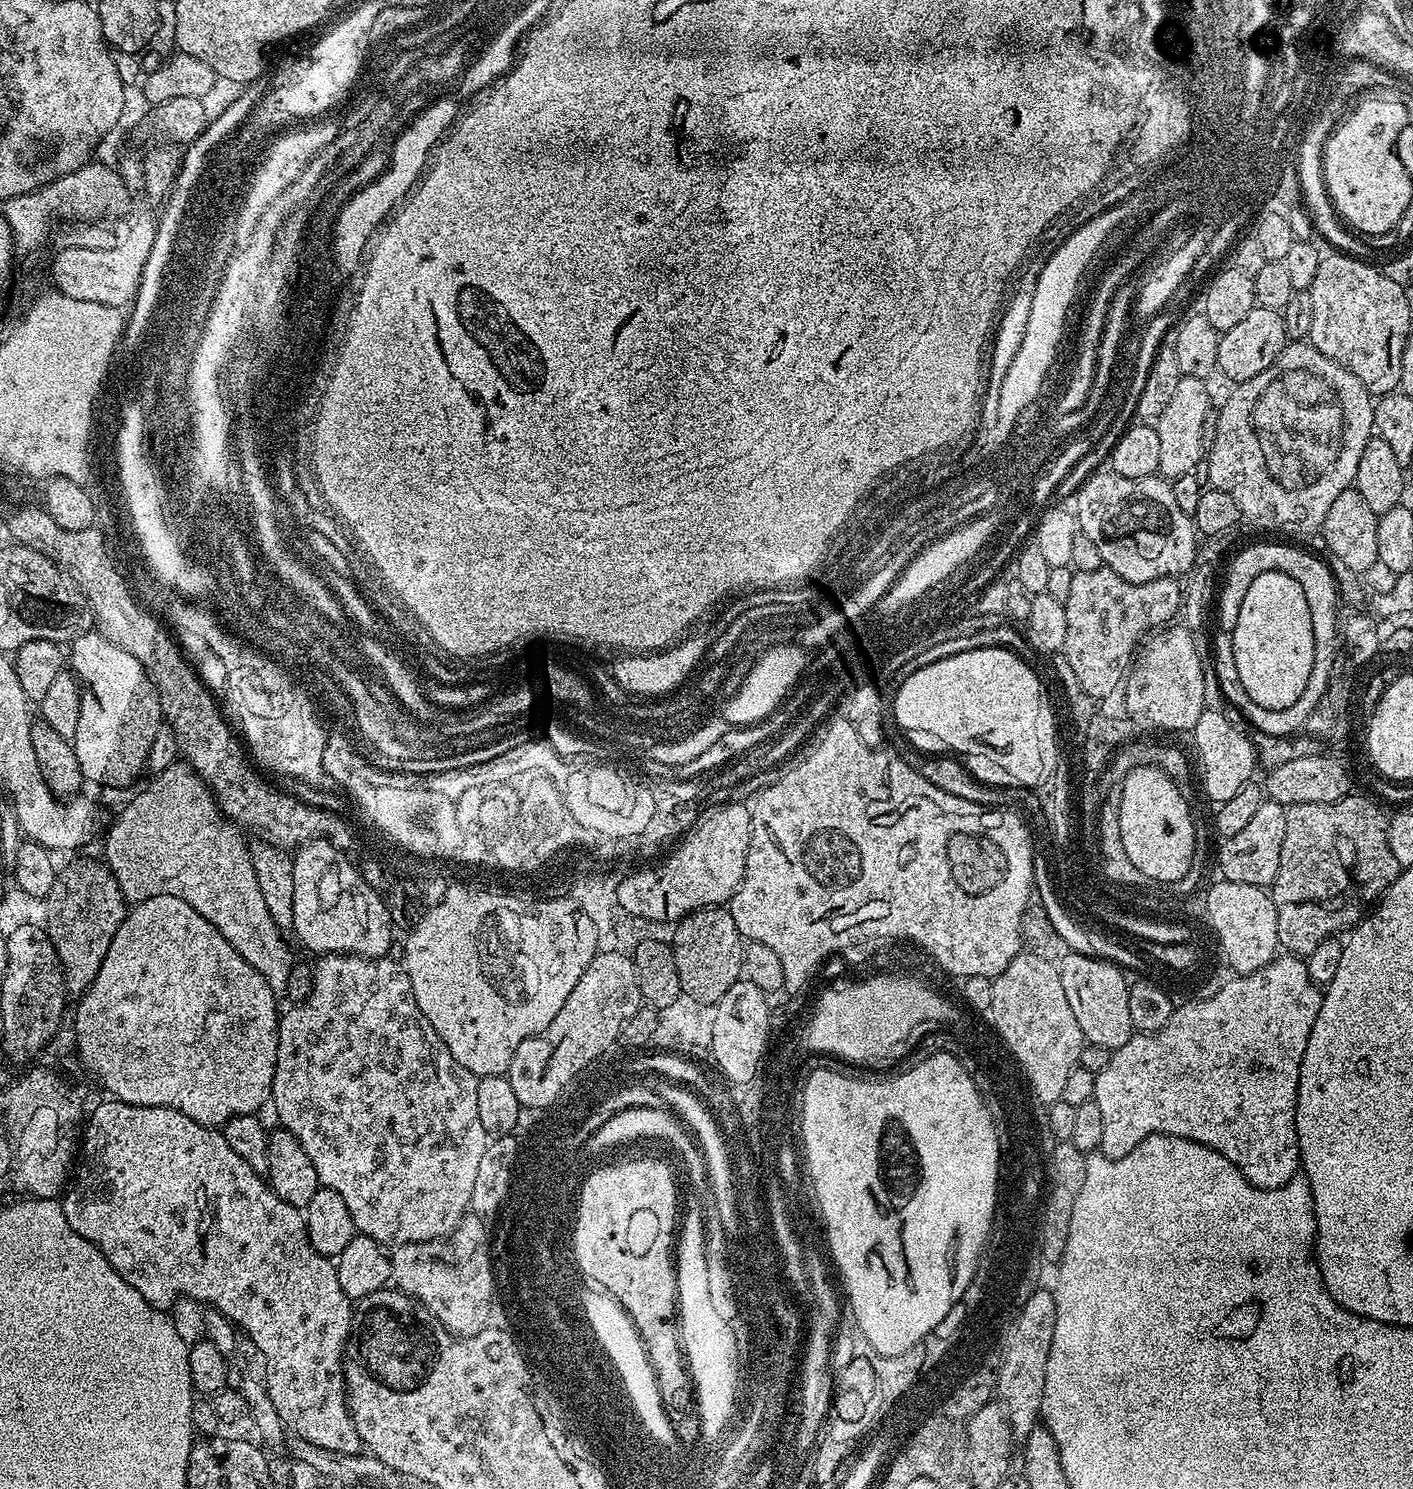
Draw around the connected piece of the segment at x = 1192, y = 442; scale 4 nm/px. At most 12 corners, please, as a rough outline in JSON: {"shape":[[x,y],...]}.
{"shape":[[1182,377],[1154,427],[1159,475],[1173,480],[1203,461],[1208,386]]}

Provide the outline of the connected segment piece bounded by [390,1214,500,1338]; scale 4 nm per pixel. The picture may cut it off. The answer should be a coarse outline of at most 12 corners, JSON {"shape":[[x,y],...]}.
{"shape":[[490,1228],[391,1249],[395,1287],[462,1337],[498,1318]]}

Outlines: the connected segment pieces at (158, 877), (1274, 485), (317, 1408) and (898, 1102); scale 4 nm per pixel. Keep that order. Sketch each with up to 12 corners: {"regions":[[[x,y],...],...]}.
{"regions":[[[191,764],[121,810],[125,901],[170,894],[287,993],[294,963],[249,845]],[[1311,342],[1241,380],[1207,483],[1245,521],[1319,533],[1373,397]],[[104,1098],[66,1222],[216,1308],[293,1436],[362,1445],[354,1301],[303,1211],[173,1108]],[[936,1052],[808,1084],[808,1176],[879,1354],[946,1318],[996,1140]]]}

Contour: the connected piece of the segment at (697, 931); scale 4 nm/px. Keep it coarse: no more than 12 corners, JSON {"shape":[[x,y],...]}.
{"shape":[[724,906],[675,921],[681,993],[705,1006],[741,979],[746,941]]}

